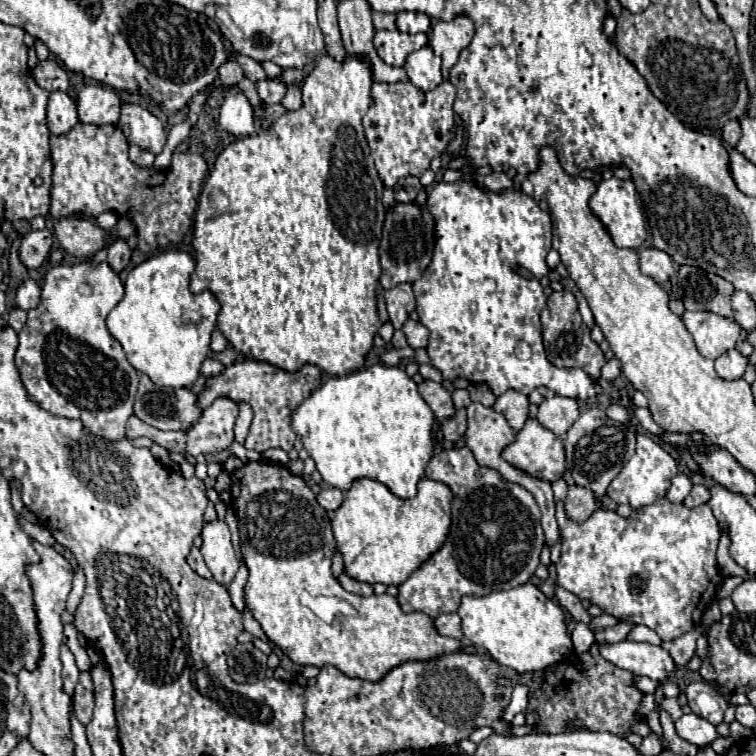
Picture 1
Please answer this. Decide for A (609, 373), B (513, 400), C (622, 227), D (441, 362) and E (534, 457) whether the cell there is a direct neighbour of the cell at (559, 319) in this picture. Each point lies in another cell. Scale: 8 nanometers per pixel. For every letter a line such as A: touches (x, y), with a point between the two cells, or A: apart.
A: touches (601, 369)
B: apart
C: apart
D: touches (545, 351)
E: apart

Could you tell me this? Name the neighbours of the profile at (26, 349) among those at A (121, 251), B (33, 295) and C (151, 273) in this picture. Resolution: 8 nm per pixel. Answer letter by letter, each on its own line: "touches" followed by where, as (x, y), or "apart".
A: touches (111, 268)
B: touches (40, 300)
C: touches (114, 337)

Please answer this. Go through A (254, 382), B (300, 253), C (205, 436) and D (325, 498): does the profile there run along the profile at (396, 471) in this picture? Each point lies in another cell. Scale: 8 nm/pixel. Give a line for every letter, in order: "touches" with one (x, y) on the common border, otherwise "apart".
A: touches (300, 403)
B: touches (346, 373)
C: apart
D: touches (335, 487)

